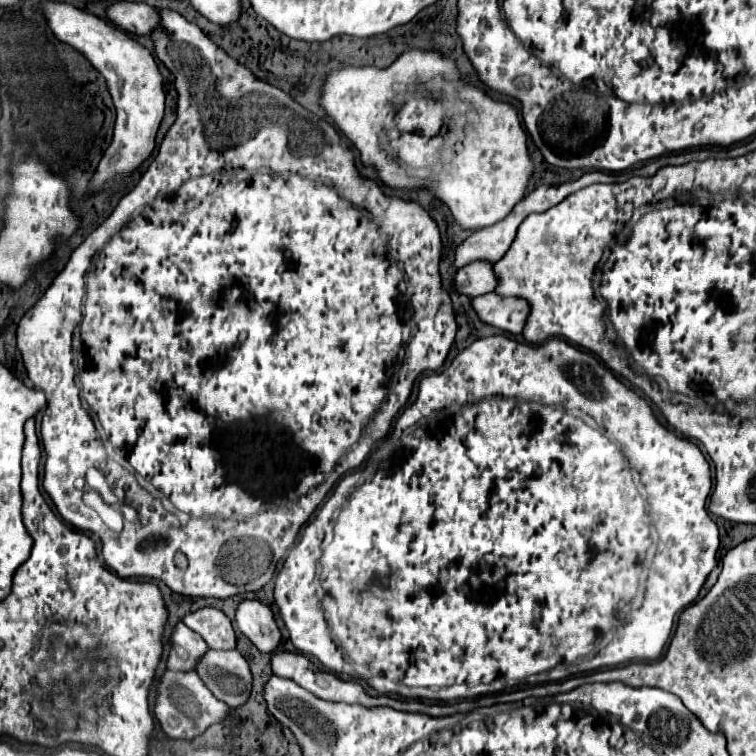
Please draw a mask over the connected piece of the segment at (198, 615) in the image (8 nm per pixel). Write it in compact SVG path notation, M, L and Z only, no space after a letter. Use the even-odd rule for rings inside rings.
M203 607L183 617L183 623L199 633L211 649L233 649L235 633L227 615L219 609Z

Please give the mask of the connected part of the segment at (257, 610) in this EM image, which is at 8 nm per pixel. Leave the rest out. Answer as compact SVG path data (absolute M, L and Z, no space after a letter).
M243 599L237 605L237 613L235 613L235 621L239 631L251 639L251 643L263 651L275 651L279 641L281 641L281 633L275 625L273 613L267 605L263 605L257 599Z

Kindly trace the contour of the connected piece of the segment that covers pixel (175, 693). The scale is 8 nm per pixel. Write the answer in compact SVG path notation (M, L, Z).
M165 671L157 683L157 697L155 697L155 717L165 731L167 737L173 739L193 739L201 735L209 725L219 723L227 713L227 705L209 693L203 687L203 681L195 671Z

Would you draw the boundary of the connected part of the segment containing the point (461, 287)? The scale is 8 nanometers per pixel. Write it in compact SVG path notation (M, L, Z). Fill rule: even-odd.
M471 263L469 267L461 267L461 271L457 271L451 279L453 291L467 297L491 293L495 283L491 263Z

